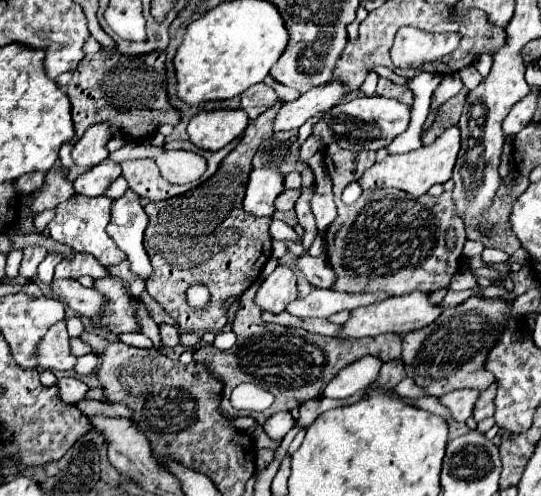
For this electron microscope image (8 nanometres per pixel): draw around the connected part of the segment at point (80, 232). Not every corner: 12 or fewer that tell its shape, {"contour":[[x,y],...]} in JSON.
{"contour":[[71,197],[47,225],[105,269],[127,255],[107,235],[109,197]]}

